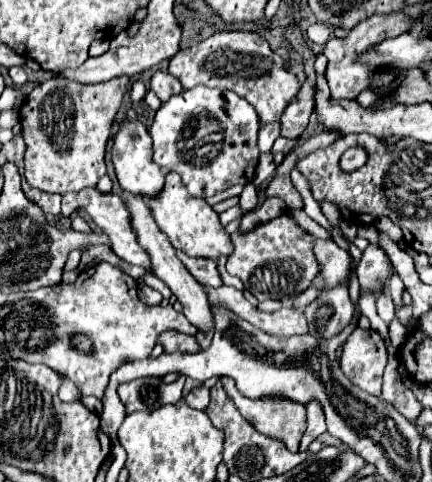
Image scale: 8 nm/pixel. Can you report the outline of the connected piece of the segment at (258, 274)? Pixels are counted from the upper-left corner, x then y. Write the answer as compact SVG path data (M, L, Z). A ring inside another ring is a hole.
M280 214L278 218L258 224L250 232L232 232L234 252L228 256L226 270L238 276L248 292L262 300L284 300L302 294L312 280L320 274L320 264L314 256L314 242L308 232L304 232L290 214Z

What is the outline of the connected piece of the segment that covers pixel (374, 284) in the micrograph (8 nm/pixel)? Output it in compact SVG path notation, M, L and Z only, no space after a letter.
M368 246L362 252L362 260L358 264L358 272L356 274L358 274L360 286L372 290L378 296L382 292L380 288L384 288L386 282L388 282L388 260L386 260L386 254L378 246Z

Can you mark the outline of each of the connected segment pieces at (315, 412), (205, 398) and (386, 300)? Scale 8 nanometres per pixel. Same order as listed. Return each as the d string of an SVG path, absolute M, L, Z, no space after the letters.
M312 406L308 410L308 428L302 436L302 444L300 444L300 450L306 450L320 434L326 432L326 424L324 424L324 418L320 416L320 410L316 406Z
M196 388L186 396L186 404L196 410L206 410L210 404L210 388Z
M382 294L376 300L376 308L379 316L388 325L396 316L396 310L390 295Z

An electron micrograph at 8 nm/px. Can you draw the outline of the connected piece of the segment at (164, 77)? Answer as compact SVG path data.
M154 72L150 84L152 84L152 90L156 92L156 96L160 98L160 102L168 102L170 96L182 92L182 84L164 72Z

